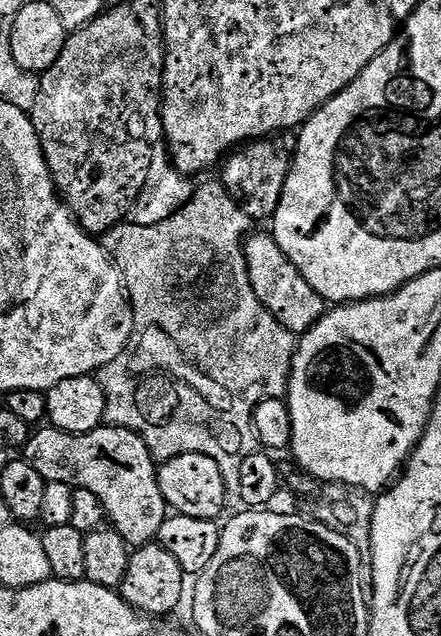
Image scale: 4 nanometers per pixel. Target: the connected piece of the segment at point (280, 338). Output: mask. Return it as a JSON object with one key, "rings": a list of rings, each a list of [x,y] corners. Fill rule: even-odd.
{"rings":[[[214,179],[214,181],[208,181],[205,185],[197,184],[195,186],[192,200],[188,201],[180,210],[177,211],[176,214],[170,215],[168,219],[164,219],[162,223],[156,223],[154,226],[140,226],[135,223],[121,223],[119,225],[115,225],[113,229],[109,233],[103,234],[102,241],[105,246],[111,247],[110,249],[110,256],[113,261],[116,262],[117,269],[120,270],[122,274],[122,281],[123,284],[126,286],[126,292],[128,295],[129,302],[132,307],[132,315],[134,318],[134,329],[135,332],[138,334],[138,341],[140,337],[140,345],[144,348],[144,353],[148,357],[153,357],[154,360],[157,361],[158,364],[161,365],[162,368],[165,369],[168,373],[173,373],[174,376],[177,377],[178,380],[181,381],[184,385],[189,385],[190,388],[193,389],[194,392],[200,393],[208,393],[212,389],[212,393],[216,398],[213,399],[212,405],[208,401],[196,401],[193,403],[189,409],[136,409],[136,397],[132,394],[132,352],[131,348],[126,348],[122,351],[122,355],[118,355],[118,359],[114,359],[110,364],[106,366],[105,369],[100,370],[98,374],[98,380],[102,388],[104,388],[104,398],[106,399],[106,411],[104,412],[104,419],[107,424],[110,425],[117,425],[120,429],[129,429],[130,431],[134,431],[137,433],[141,439],[146,443],[146,447],[150,451],[150,455],[152,456],[153,461],[157,463],[163,463],[169,461],[170,459],[174,459],[178,455],[190,455],[191,453],[201,453],[202,455],[210,455],[210,459],[214,459],[214,463],[218,463],[218,467],[222,471],[222,475],[224,476],[224,482],[226,483],[226,491],[228,492],[229,498],[236,499],[239,498],[240,492],[238,491],[238,471],[242,471],[242,463],[245,462],[247,457],[251,455],[251,453],[257,452],[258,449],[258,442],[256,440],[256,432],[254,431],[254,427],[252,426],[252,408],[254,405],[254,396],[252,397],[252,389],[264,389],[262,391],[264,397],[274,397],[277,396],[279,398],[285,398],[288,394],[288,387],[289,387],[289,375],[290,371],[292,370],[292,360],[294,359],[294,355],[296,354],[296,347],[298,344],[298,337],[297,334],[291,333],[290,331],[286,331],[286,327],[282,327],[282,323],[278,323],[278,319],[274,319],[274,315],[270,315],[270,311],[266,311],[266,307],[262,307],[262,303],[258,303],[258,295],[254,295],[254,287],[250,287],[250,275],[248,274],[248,267],[246,265],[246,259],[244,258],[244,242],[246,238],[253,232],[254,229],[254,222],[246,215],[246,212],[239,209],[238,203],[235,202],[234,198],[232,198],[227,188],[224,186],[223,182],[220,179]],[[204,277],[232,277],[232,313],[228,309],[220,309],[220,301],[218,298],[215,297],[214,294],[211,293],[210,290],[204,286]]]}

